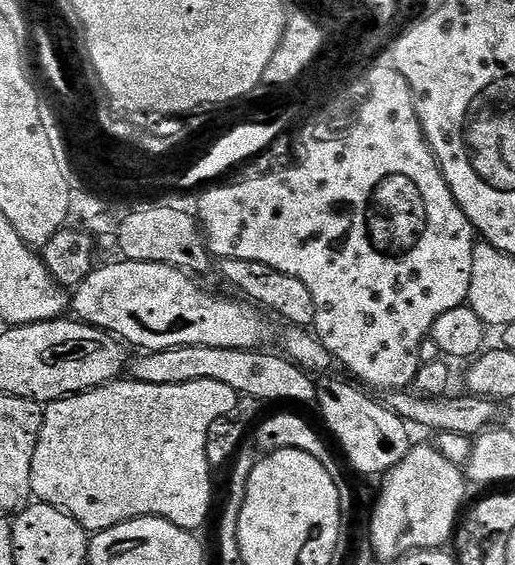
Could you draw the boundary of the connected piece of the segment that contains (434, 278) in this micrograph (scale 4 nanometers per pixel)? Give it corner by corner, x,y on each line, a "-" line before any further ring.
394,68
391,72
374,72
374,96
370,96
370,104
366,104
366,112
362,112
362,124
358,124
358,132
354,132
350,140
342,140
338,144
314,144
314,148
310,148
310,160
307,160
303,170
266,176
266,180
254,180
254,184
248,183
245,178
238,178
235,184
212,187
216,186
207,187
207,192
199,198
198,212
196,211
196,219
211,257
219,261
240,258
262,262
264,266
272,266
272,270
280,270
280,274
295,276
312,294
312,302
316,306
316,318
312,328
318,340
330,351
331,357
337,363
339,360
355,376
355,381
363,380
358,382
363,385
371,384
374,388
383,388
383,393
386,394
409,389
420,367
418,351
422,343
428,339
430,327
436,322
436,318
467,303
476,233
470,219
450,193
438,159
430,149
430,143
426,141
422,123
416,114
414,95
404,74
400,74

